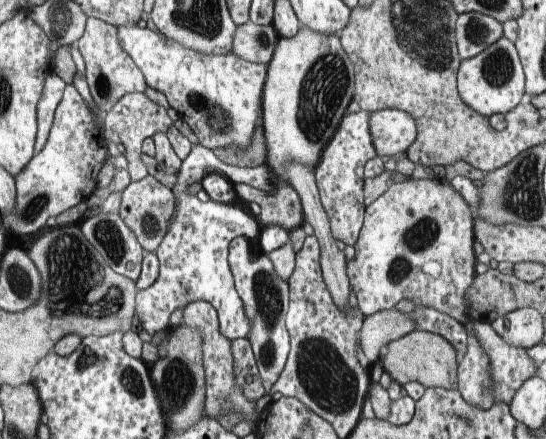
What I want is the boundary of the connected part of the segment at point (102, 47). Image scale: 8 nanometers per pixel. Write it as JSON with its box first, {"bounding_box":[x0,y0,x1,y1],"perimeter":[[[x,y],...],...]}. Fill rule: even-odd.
{"bounding_box":[76,17,146,113],"perimeter":[[[88,17],[85,31],[77,40],[76,47],[80,50],[86,66],[86,80],[95,105],[100,113],[110,112],[112,106],[128,93],[144,93],[146,83],[143,71],[126,54],[118,38],[118,29],[104,20]]]}

